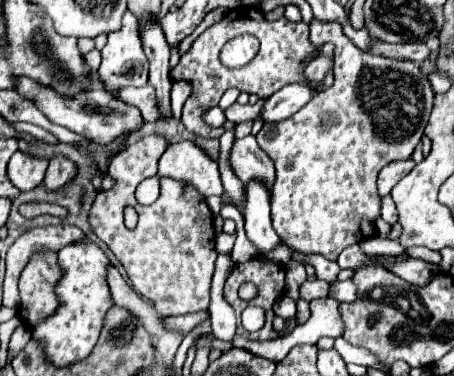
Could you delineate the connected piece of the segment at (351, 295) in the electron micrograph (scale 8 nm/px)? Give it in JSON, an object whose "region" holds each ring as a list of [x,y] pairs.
{"region":[[[351,279],[336,281],[331,284],[330,296],[339,302],[351,303],[352,300],[356,300],[356,296],[358,296],[358,288],[356,288]]]}

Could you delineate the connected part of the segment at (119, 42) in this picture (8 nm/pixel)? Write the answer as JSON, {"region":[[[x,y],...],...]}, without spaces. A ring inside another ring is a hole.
{"region":[[[130,10],[122,18],[122,30],[108,34],[98,76],[102,86],[104,76],[112,76],[116,88],[142,87],[148,82],[148,58],[144,56],[140,36],[136,32],[136,16],[132,16]]]}

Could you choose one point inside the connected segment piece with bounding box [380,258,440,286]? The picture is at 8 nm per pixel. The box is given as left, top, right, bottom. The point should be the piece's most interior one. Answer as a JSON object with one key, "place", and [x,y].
{"place":[418,272]}

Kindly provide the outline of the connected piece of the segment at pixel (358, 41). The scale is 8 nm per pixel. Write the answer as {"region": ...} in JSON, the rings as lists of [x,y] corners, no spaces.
{"region":[[[350,24],[350,40],[356,44],[356,48],[360,48],[362,52],[370,52],[368,44],[370,44],[370,36],[368,36],[368,30],[362,28],[362,30],[354,30],[352,24]]]}

